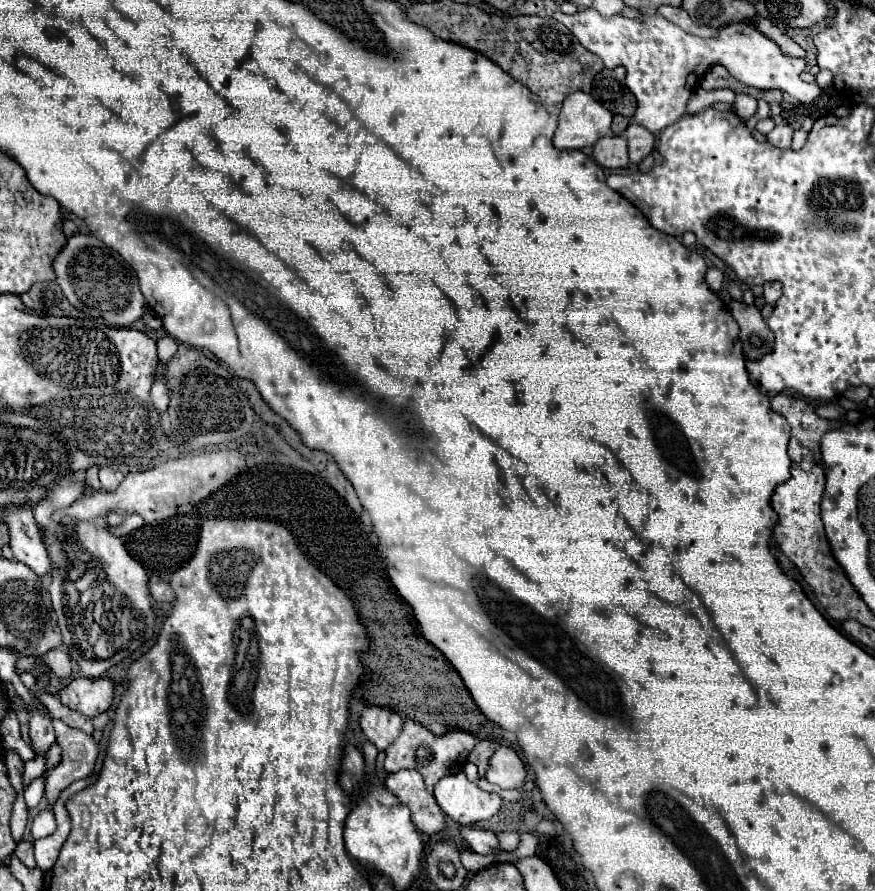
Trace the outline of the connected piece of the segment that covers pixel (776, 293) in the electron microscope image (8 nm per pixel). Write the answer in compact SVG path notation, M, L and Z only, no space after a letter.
M767 282L763 286L763 298L765 298L767 304L775 306L775 302L779 300L779 296L781 296L781 284L779 282Z

